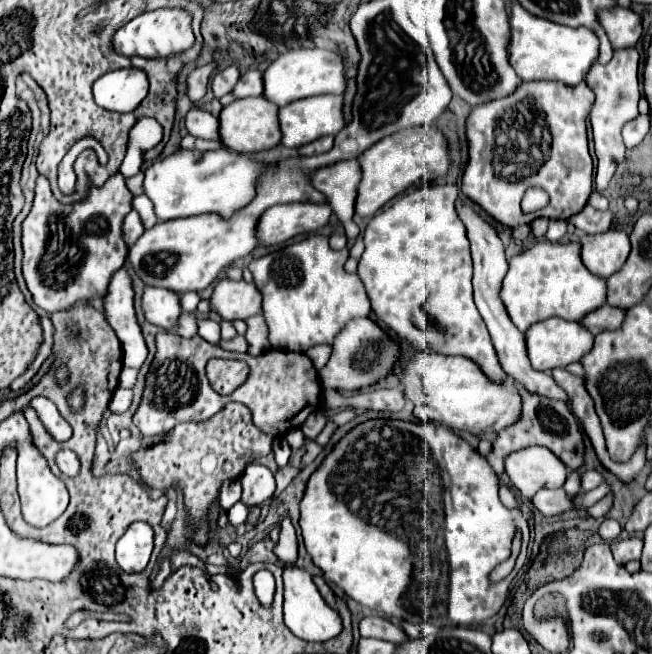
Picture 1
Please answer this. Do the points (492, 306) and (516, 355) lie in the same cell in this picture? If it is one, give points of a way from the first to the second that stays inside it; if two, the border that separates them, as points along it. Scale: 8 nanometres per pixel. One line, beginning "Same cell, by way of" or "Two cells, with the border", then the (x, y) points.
Same cell, by way of (508, 331)

